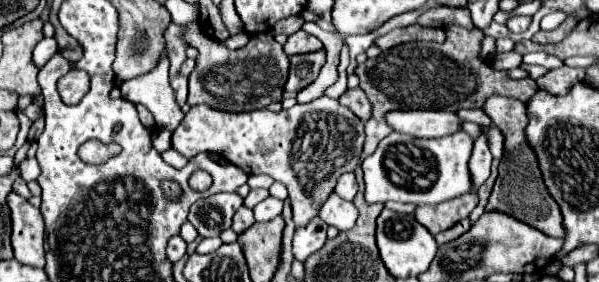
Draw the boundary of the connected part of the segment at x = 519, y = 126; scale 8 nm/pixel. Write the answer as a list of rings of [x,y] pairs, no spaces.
[[[491,96],[485,106],[483,112],[493,120],[493,126],[497,126],[503,136],[505,136],[505,156],[501,158],[499,164],[499,176],[495,180],[489,204],[489,208],[497,208],[503,210],[507,214],[513,214],[513,218],[521,218],[525,224],[531,224],[533,228],[549,234],[549,236],[557,236],[557,238],[565,238],[565,226],[563,226],[563,216],[561,210],[557,206],[557,202],[549,196],[539,166],[537,166],[537,158],[533,156],[533,150],[525,144],[525,124],[527,124],[527,114],[525,114],[525,104],[515,100],[515,98],[507,98],[507,96]]]

